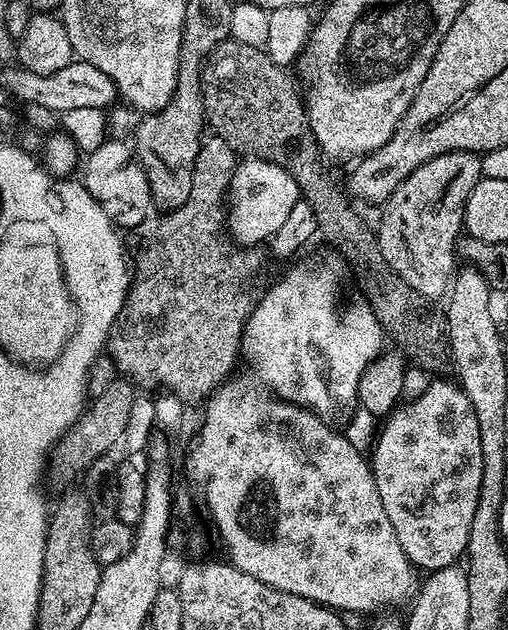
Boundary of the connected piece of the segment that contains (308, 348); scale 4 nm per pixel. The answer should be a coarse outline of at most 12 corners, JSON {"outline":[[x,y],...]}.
{"outline":[[300,262],[240,341],[263,389],[336,424],[385,349],[340,270]]}

